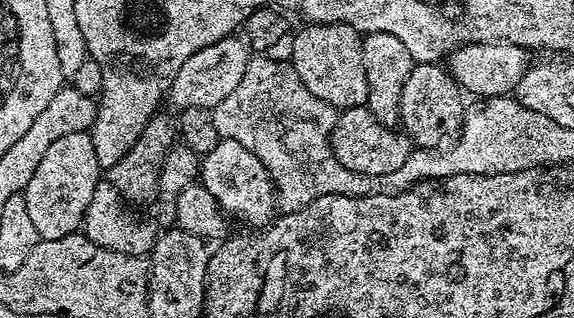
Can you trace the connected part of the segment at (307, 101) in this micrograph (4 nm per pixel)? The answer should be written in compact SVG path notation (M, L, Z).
M258 55L246 68L244 79L240 79L240 87L228 95L214 109L216 127L220 127L223 138L227 141L244 143L248 151L258 156L274 178L281 204L287 210L303 209L308 203L320 199L324 195L348 195L349 197L367 197L369 193L379 192L380 185L373 177L365 177L352 172L334 154L334 125L338 122L339 110L333 105L318 99L304 85L300 75L289 61L275 61L269 55Z

